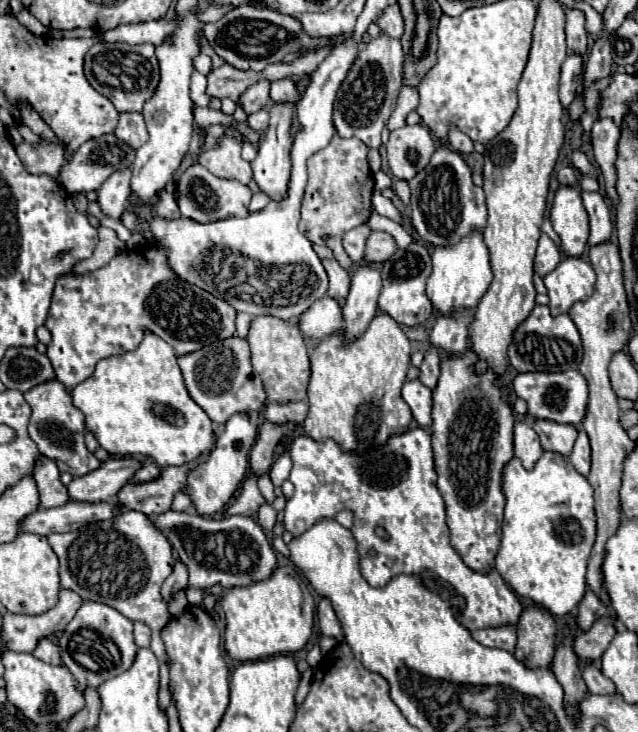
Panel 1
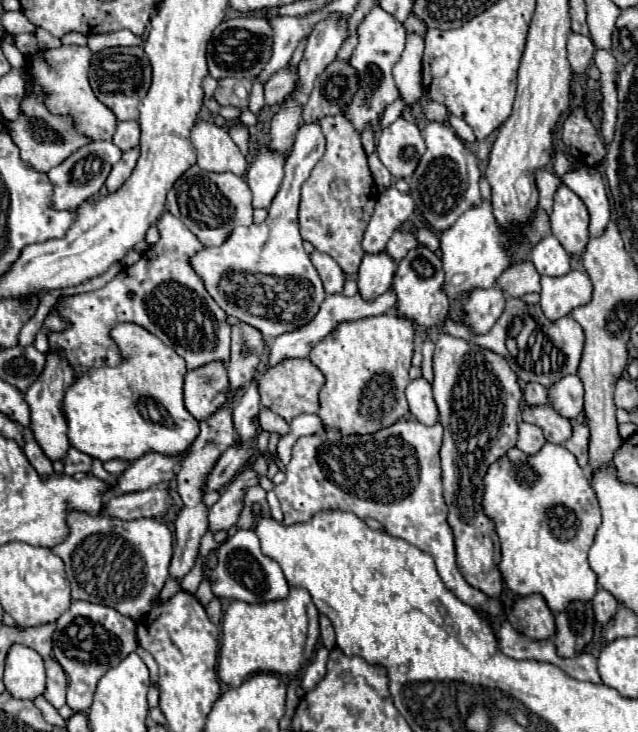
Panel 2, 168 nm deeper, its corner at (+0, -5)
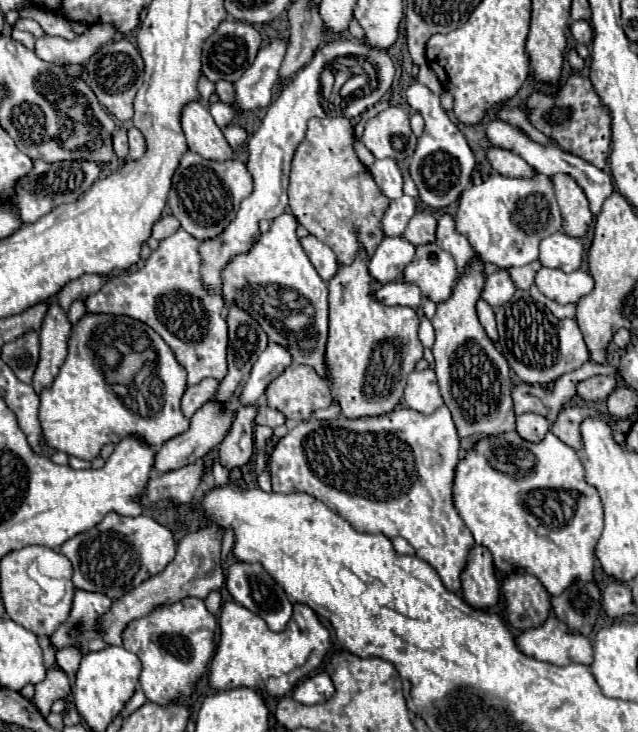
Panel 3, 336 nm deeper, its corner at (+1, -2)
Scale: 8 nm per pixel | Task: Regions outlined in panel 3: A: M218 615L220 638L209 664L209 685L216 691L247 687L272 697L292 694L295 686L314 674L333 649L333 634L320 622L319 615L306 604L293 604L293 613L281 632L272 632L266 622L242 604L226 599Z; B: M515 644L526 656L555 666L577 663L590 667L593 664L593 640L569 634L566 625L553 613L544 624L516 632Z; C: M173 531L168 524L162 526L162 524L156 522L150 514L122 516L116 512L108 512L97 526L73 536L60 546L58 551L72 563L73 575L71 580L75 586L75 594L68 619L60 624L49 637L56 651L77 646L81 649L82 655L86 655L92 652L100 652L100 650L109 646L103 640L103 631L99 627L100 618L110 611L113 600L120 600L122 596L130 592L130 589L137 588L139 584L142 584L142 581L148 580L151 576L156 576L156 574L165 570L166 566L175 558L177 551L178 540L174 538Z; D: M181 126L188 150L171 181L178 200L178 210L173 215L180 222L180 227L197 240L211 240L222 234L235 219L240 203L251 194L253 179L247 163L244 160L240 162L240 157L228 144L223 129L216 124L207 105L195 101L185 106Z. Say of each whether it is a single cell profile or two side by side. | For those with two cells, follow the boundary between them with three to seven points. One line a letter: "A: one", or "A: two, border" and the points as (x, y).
A: one
B: one
C: two, border (75, 589), (104, 593), (112, 600)
D: two, border (188, 149), (206, 159), (224, 160), (236, 157)

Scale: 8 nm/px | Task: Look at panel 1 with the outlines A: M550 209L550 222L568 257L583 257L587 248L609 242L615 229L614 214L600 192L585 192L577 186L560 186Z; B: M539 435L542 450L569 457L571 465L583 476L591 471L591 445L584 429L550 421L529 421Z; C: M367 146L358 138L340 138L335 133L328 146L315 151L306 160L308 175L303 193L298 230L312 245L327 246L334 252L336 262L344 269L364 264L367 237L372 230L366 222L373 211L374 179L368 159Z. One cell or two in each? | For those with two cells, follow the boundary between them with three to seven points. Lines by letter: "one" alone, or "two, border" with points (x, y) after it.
A: two, border (580, 190), (582, 204), (589, 223), (588, 246)
B: two, border (578, 428), (574, 442), (570, 456)
C: two, border (365, 224), (361, 223), (349, 228), (341, 235), (342, 247), (347, 257), (354, 264)

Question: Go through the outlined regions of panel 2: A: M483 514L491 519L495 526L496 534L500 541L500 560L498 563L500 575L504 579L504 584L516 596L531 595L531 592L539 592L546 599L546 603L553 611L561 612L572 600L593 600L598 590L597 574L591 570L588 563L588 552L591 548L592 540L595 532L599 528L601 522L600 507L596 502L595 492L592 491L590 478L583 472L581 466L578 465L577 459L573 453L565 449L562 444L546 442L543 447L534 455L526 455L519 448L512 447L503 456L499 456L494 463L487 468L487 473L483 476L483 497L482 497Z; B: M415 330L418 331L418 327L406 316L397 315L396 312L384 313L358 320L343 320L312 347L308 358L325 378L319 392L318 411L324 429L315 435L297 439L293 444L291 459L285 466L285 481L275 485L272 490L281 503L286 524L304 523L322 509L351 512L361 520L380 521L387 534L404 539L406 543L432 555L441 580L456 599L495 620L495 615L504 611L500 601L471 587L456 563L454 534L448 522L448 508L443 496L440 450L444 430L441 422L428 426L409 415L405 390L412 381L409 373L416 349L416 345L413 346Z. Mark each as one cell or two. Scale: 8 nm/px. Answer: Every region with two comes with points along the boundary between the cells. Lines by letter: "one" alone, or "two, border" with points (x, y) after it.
A: one
B: two, border (408, 415), (374, 432), (345, 434), (338, 427), (324, 426)

